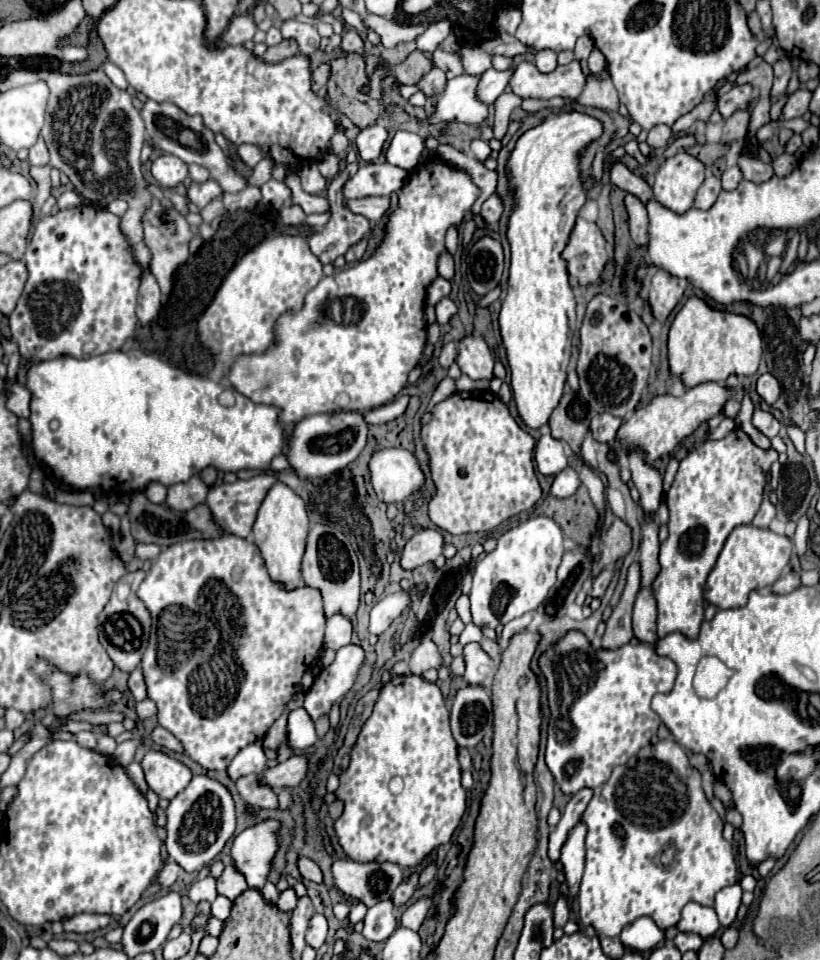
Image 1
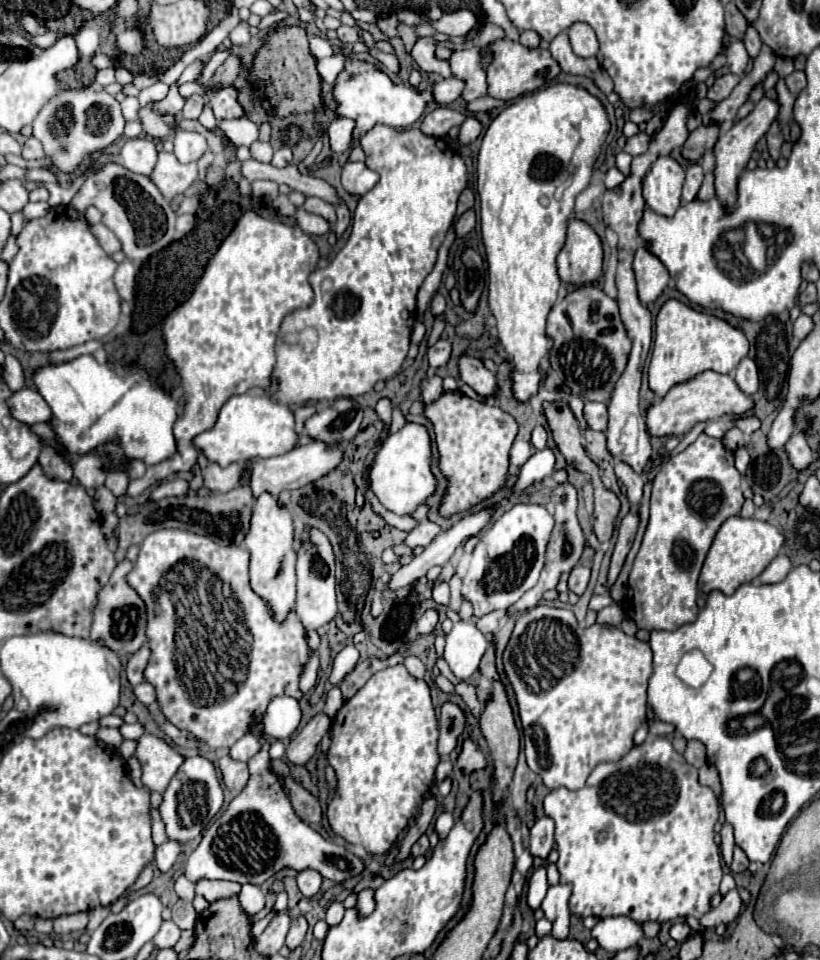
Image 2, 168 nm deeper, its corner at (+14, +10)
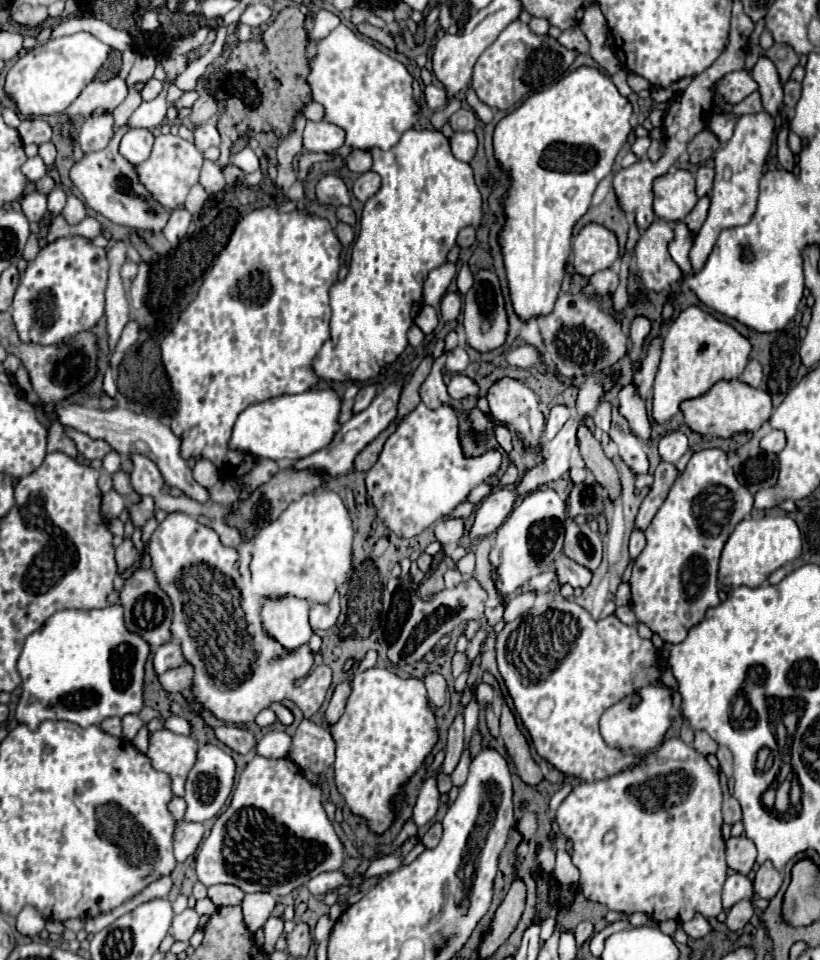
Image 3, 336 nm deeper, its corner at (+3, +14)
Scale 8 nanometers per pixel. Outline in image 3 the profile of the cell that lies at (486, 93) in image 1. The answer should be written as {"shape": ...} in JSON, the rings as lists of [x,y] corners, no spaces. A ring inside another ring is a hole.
{"shape":[[[429,84],[425,88],[425,100],[427,100],[429,108],[433,108],[433,110],[441,110],[449,102],[445,88],[443,86],[433,86],[433,84]]]}

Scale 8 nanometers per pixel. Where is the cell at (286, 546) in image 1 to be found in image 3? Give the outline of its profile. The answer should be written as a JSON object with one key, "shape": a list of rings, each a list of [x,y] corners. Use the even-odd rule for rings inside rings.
{"shape":[[[295,596],[265,598],[261,618],[265,632],[269,632],[289,650],[309,642],[313,634],[309,626],[309,602]]]}

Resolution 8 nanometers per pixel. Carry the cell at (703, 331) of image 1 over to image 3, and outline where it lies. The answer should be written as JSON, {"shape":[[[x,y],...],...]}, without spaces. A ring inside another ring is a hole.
{"shape":[[[699,306],[685,308],[667,328],[661,344],[661,362],[653,386],[653,420],[665,424],[673,414],[679,414],[681,400],[705,394],[717,380],[737,378],[749,362],[749,354],[751,342],[731,324],[717,320]]]}

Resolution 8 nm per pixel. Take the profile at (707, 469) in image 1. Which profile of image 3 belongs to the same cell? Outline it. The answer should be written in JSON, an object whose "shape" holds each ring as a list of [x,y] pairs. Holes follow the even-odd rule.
{"shape":[[[705,448],[695,452],[687,462],[687,468],[673,482],[653,522],[645,530],[647,546],[633,564],[629,584],[631,584],[631,608],[637,620],[647,624],[665,642],[685,640],[689,628],[703,618],[705,610],[719,604],[717,564],[721,550],[729,534],[737,526],[737,522],[747,518],[751,510],[753,510],[753,494],[747,490],[747,486],[743,486],[737,480],[733,466],[729,466],[729,454],[721,448]]]}

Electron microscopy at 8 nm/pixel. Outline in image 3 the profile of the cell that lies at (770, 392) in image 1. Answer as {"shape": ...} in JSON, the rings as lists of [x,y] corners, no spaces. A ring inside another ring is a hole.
{"shape":[[[749,360],[743,374],[739,376],[741,382],[745,382],[745,384],[749,384],[753,388],[757,388],[761,384],[761,378],[763,378],[763,372],[761,372],[761,364],[757,360]]]}

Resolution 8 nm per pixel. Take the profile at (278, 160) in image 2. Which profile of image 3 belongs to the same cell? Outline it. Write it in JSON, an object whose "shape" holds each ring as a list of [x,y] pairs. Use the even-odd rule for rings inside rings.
{"shape":[[[307,122],[303,148],[309,152],[335,152],[345,144],[345,130],[331,122]]]}

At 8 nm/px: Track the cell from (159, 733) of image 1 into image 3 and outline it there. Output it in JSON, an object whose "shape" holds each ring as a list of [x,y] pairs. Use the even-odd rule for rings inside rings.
{"shape":[[[217,726],[213,728],[215,736],[219,742],[229,746],[231,750],[239,754],[249,754],[255,748],[255,738],[249,730],[245,728],[227,728],[227,726]]]}

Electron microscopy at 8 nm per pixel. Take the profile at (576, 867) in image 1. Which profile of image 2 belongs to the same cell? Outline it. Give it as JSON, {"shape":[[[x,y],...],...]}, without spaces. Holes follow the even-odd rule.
{"shape":[[[556,884],[556,886],[548,888],[548,894],[540,906],[544,916],[552,922],[550,936],[554,936],[556,940],[568,938],[568,926],[570,926],[568,900],[570,900],[570,886],[568,884]]]}

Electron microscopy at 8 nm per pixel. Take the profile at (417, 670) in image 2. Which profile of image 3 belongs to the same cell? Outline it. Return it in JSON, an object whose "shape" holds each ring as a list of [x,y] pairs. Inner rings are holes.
{"shape":[[[429,672],[425,674],[425,686],[427,686],[427,694],[429,694],[429,700],[433,702],[435,708],[441,708],[445,698],[447,698],[447,684],[445,684],[445,678],[437,672]]]}

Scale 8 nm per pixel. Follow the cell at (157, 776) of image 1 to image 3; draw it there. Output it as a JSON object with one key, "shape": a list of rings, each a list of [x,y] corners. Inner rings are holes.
{"shape":[[[161,728],[149,734],[147,756],[155,770],[165,772],[171,778],[173,794],[183,796],[187,772],[193,768],[197,758],[197,742],[189,736]]]}

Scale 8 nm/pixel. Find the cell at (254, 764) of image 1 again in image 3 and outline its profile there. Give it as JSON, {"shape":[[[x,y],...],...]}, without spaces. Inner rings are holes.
{"shape":[[[267,732],[255,746],[255,752],[265,758],[283,758],[291,748],[291,738],[285,732]]]}

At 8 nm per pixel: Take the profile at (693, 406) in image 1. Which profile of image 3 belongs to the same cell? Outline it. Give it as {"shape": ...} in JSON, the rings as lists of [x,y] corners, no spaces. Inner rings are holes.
{"shape":[[[733,378],[733,380],[719,380],[715,382],[705,394],[683,400],[681,402],[681,414],[685,424],[699,434],[707,436],[721,436],[729,438],[737,432],[757,432],[765,420],[771,416],[771,396],[759,388],[751,388],[749,384]]]}

